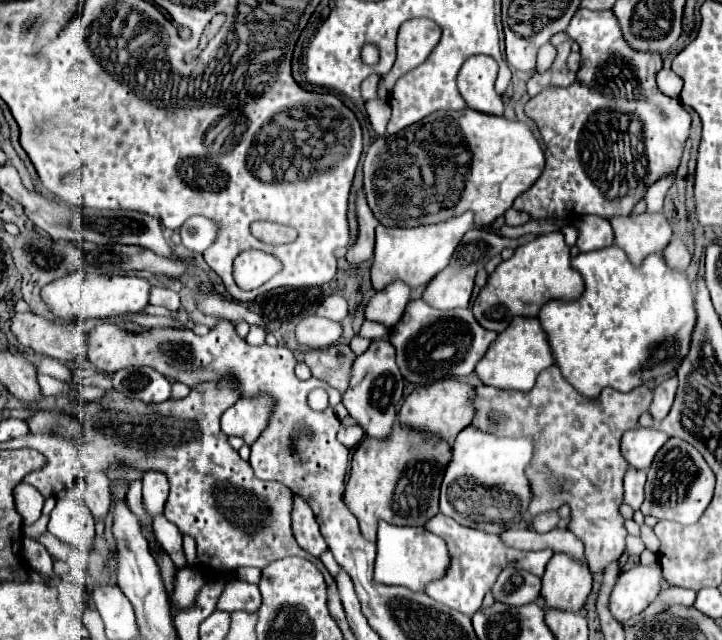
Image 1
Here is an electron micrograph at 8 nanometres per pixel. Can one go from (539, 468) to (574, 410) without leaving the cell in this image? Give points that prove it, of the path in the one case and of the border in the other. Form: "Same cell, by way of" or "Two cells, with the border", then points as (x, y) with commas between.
Same cell, by way of (552, 438)

